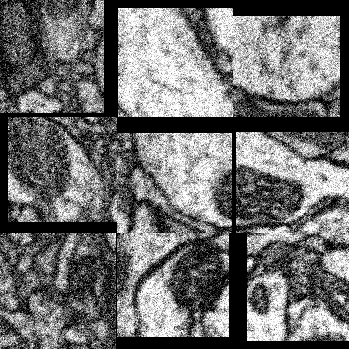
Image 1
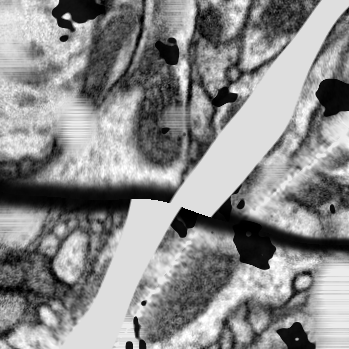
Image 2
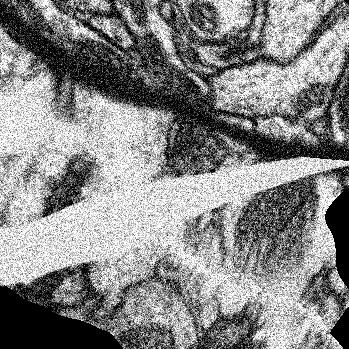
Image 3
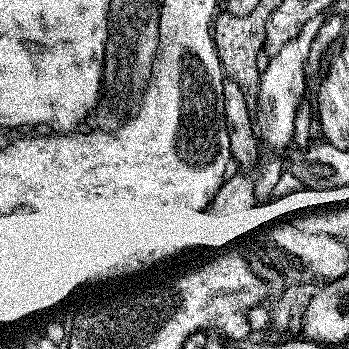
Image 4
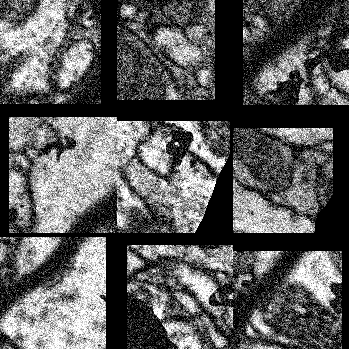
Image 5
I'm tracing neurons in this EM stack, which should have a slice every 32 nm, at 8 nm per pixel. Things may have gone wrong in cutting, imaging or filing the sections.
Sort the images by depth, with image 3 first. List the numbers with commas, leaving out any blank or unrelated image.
3, 2, 4, 5, 1

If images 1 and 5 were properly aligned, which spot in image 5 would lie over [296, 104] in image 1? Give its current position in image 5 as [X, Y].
[265, 134]

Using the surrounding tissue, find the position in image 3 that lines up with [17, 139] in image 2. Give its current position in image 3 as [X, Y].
[48, 153]

